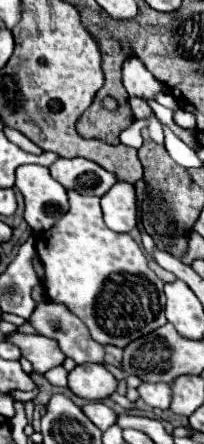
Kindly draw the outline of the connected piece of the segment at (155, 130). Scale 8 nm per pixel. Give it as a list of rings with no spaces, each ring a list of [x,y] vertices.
[[[148,115],[146,121],[148,121],[150,137],[152,137],[156,143],[162,143],[162,141],[164,141],[164,133],[162,133],[162,125],[160,125],[160,121],[158,121],[154,115]]]

